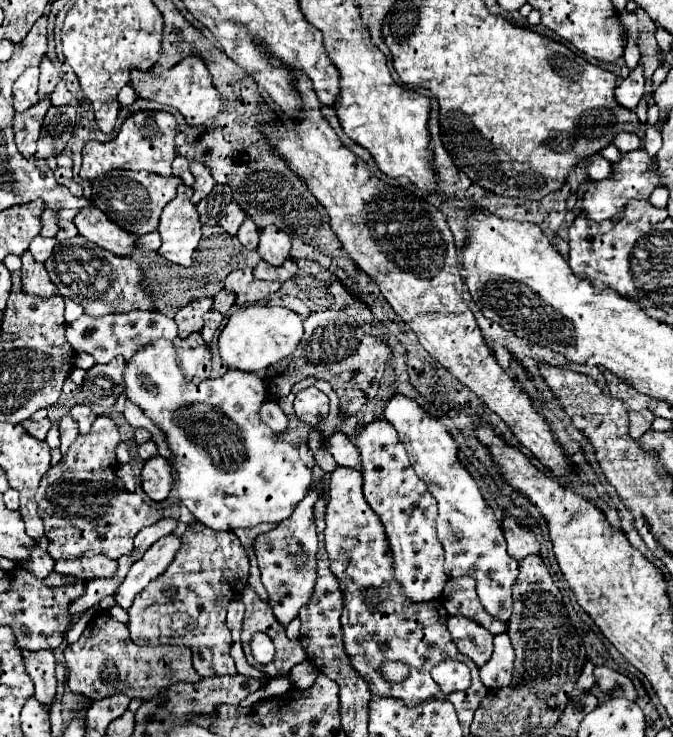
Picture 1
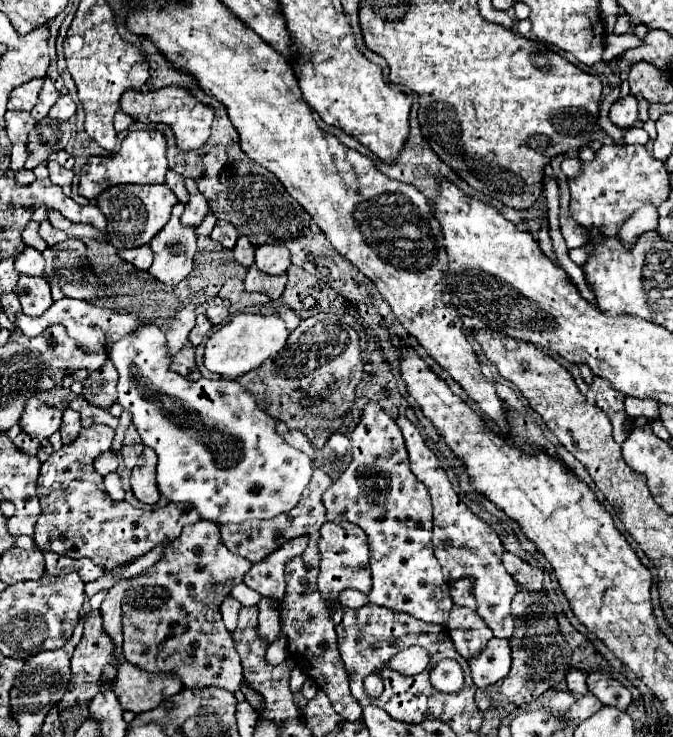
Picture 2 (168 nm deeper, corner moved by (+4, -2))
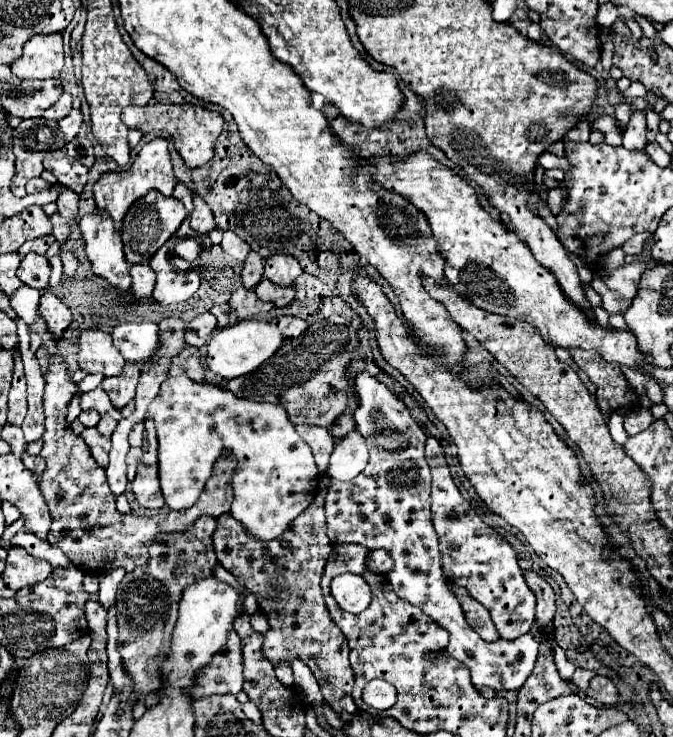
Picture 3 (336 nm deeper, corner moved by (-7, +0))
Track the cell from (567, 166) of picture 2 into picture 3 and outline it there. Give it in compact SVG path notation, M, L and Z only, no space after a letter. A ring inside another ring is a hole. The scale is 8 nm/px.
M545 151L545 153L539 157L539 165L541 165L541 167L545 167L545 169L561 169L563 173L565 173L565 171L567 171L567 167L569 167L567 159L557 157L557 155L549 153L549 151Z

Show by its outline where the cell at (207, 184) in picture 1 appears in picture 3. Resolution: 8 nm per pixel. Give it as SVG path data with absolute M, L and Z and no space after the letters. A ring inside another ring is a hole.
M195 195L193 201L195 201L195 211L191 213L191 229L195 229L197 233L209 233L215 227L211 209L207 207L207 203L203 203L203 199L199 199L199 195Z

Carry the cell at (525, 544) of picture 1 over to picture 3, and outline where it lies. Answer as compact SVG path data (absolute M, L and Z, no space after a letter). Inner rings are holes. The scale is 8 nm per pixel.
M523 571L523 573L529 589L537 597L537 627L545 631L555 615L555 591L547 583L547 579L543 579L539 573L535 571Z

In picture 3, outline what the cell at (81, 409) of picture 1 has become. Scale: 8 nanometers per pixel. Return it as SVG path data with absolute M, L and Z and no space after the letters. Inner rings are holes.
M97 387L97 389L89 391L89 393L83 393L83 397L81 397L81 409L83 411L85 409L97 409L103 419L107 419L107 417L115 421L122 419L120 410L114 408L109 403L109 397L107 397L107 393L101 387Z

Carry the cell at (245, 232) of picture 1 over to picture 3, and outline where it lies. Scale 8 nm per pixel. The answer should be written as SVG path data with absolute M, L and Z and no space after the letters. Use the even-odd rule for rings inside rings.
M251 251L249 257L245 259L241 277L243 277L243 285L247 289L253 289L261 281L261 277L263 277L263 259L259 257L257 251Z

